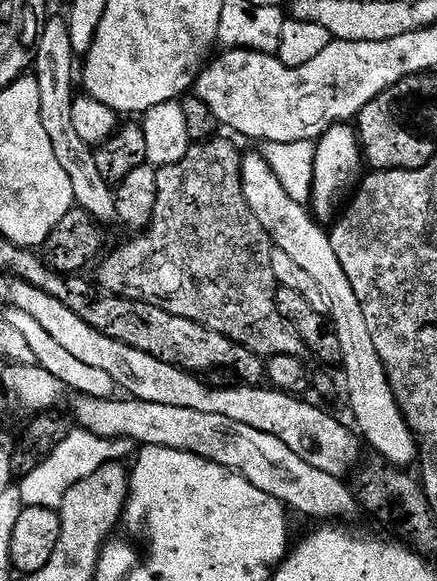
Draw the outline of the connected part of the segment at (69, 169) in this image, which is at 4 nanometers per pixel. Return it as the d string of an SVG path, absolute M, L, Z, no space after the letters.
M47 17L41 25L34 51L34 77L40 85L40 115L44 121L46 136L50 136L50 144L54 148L54 156L58 156L58 164L62 164L62 168L66 168L66 176L70 176L75 205L87 212L97 223L111 223L116 216L113 187L98 172L92 155L93 147L78 140L78 132L74 132L74 124L70 124L68 84L72 78L74 80L72 61L74 55L67 21L63 17Z

